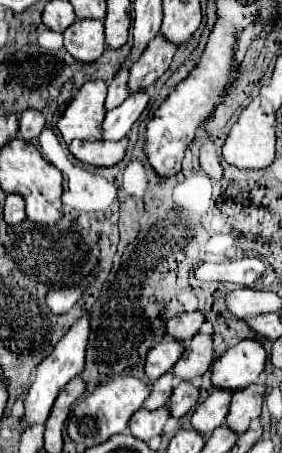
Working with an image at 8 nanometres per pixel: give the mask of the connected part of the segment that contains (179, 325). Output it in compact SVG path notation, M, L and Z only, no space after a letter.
M197 310L191 314L179 314L171 320L167 320L165 332L167 332L167 336L171 336L177 342L185 342L185 340L191 340L199 332L203 322L205 322L205 316Z

